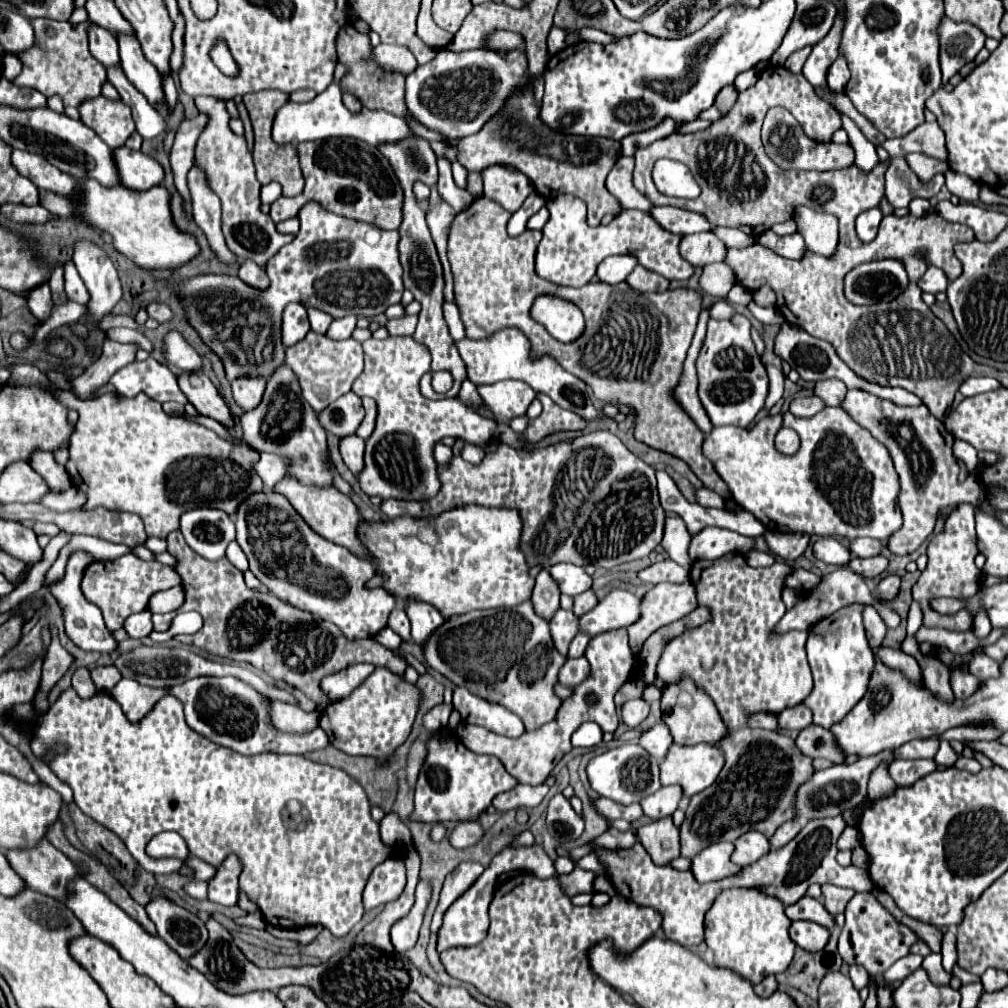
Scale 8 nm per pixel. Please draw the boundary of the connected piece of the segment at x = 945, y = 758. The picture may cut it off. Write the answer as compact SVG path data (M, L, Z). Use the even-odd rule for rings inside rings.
M940 740L940 750L938 750L938 754L934 756L934 760L936 760L936 764L938 764L938 766L950 768L950 766L954 766L954 764L956 764L958 754L950 748L950 744L948 744L946 740Z

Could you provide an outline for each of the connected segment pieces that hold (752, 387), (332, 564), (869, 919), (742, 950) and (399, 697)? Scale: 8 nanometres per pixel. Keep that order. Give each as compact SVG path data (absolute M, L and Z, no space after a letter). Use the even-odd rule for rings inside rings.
M736 314L732 320L714 320L714 318L708 320L708 332L700 356L696 360L696 370L698 370L698 396L714 426L734 424L746 428L762 410L768 396L768 376L750 338L750 322L742 314Z
M252 492L236 510L234 514L236 530L238 530L238 544L248 556L252 574L280 600L300 608L308 610L322 620L328 620L336 624L342 634L348 640L360 640L360 638L372 638L376 636L386 624L390 612L396 608L396 598L392 598L382 586L368 588L366 582L380 574L376 566L364 558L358 558L356 554L348 552L344 546L338 546L334 542L328 542L326 538L320 538L302 518L296 514L294 506L278 492Z
M858 892L846 906L846 922L838 938L838 952L848 964L862 964L870 976L882 976L898 958L910 954L910 946L918 942L918 934L898 922L870 892Z
M754 888L724 890L704 922L706 944L714 952L714 964L738 972L752 984L762 982L768 974L784 972L792 962L796 944L788 936L788 926L790 918L784 914L782 902Z
M376 668L368 676L368 680L364 684L360 684L348 698L332 702L328 706L328 710L321 712L319 726L326 732L332 745L348 755L365 757L376 755L378 758L386 758L396 746L400 746L408 738L422 698L424 696L422 696L422 690L418 688L418 684L410 684L410 682L402 680L400 676L392 674L390 670Z

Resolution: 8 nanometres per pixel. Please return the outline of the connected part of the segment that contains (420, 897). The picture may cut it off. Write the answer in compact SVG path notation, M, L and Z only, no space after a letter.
M420 880L418 888L416 888L416 902L414 902L410 914L400 918L392 926L392 932L390 932L392 944L398 952L406 952L416 944L418 930L420 930L420 924L422 924L422 914L426 910L428 900L430 900L430 886L424 880Z

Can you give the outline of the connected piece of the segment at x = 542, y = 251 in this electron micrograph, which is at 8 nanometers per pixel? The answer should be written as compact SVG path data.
M572 194L556 196L548 202L548 210L550 220L544 226L544 236L536 250L536 274L544 280L580 288L592 280L596 266L612 254L632 254L638 258L638 264L668 280L688 280L694 272L692 264L678 254L680 236L666 232L648 212L622 210L610 224L592 228L586 222L586 204Z

